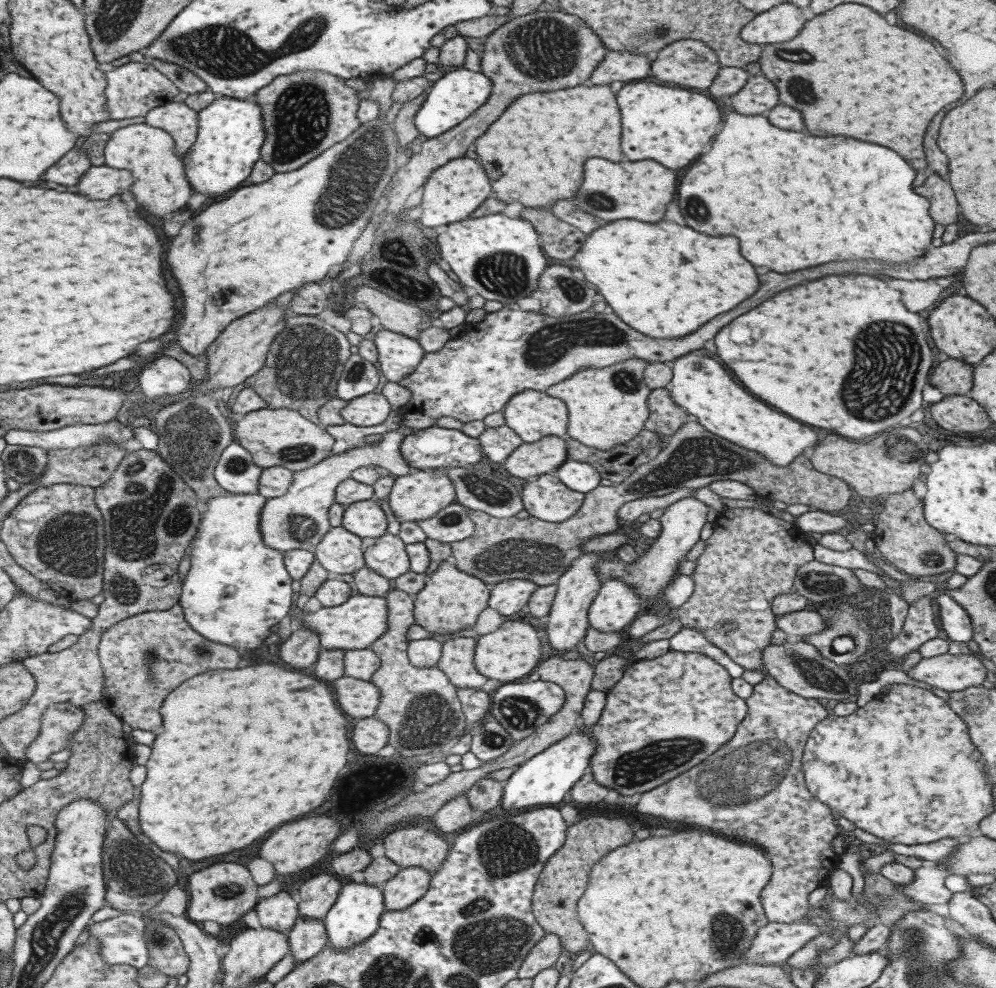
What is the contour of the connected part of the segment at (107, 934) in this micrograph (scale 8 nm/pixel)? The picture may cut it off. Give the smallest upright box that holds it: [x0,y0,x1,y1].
[88,912,149,969]

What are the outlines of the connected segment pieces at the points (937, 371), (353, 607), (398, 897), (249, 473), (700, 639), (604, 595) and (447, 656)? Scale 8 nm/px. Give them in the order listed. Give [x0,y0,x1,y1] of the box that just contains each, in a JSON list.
[[929,357,972,395],[291,595,386,650],[381,866,432,910],[212,441,261,494],[668,628,742,679],[586,578,641,632],[436,635,492,691]]

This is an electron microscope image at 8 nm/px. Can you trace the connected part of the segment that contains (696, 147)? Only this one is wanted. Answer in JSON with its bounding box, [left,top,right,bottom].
[617,82,719,168]

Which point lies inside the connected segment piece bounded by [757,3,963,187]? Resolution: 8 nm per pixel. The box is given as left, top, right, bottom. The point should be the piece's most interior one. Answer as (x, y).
(842, 71)

